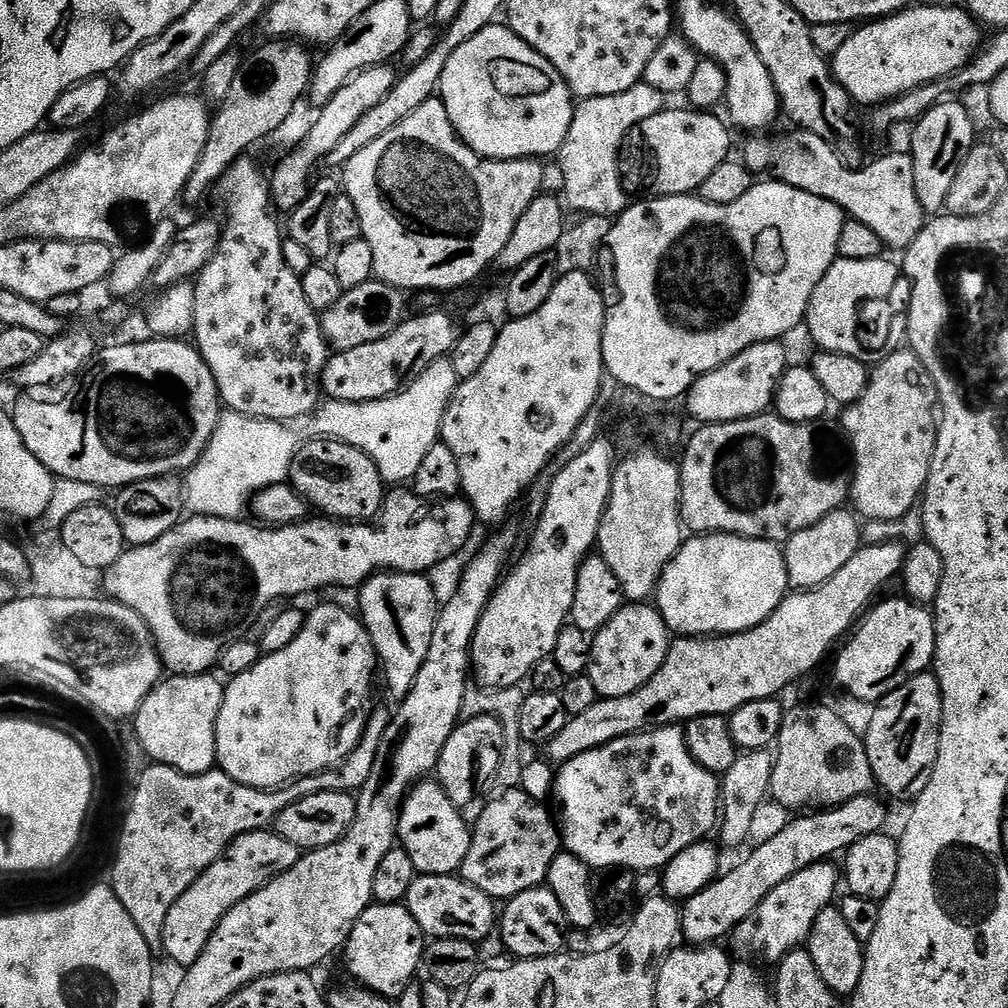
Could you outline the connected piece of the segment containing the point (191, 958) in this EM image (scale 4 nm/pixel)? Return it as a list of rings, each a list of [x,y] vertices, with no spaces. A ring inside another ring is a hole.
[[[275,830],[242,834],[199,876],[194,886],[190,886],[190,890],[186,890],[174,906],[170,906],[162,930],[163,955],[181,964],[181,969],[194,966],[194,962],[202,958],[202,950],[206,950],[206,942],[210,942],[210,934],[214,934],[218,922],[222,922],[222,918],[226,918],[238,902],[266,886],[268,880],[290,870],[290,866],[299,862],[301,855],[301,849],[296,848],[294,842],[286,842],[286,838],[279,836]]]

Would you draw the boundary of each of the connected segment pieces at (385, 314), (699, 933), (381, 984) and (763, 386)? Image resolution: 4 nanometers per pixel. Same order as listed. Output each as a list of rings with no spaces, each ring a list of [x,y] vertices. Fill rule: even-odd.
[[[375,278],[366,281],[362,286],[354,286],[345,290],[342,298],[338,298],[338,302],[334,302],[334,306],[330,306],[330,310],[322,314],[324,338],[328,341],[329,349],[345,352],[354,350],[354,346],[366,346],[366,342],[378,342],[378,338],[386,338],[386,334],[390,334],[399,324],[403,324],[409,315],[408,300],[404,296],[407,295],[401,289],[384,284]]]
[[[879,795],[859,796],[835,808],[800,814],[797,820],[780,828],[769,840],[764,840],[737,868],[728,873],[717,875],[711,884],[706,885],[698,894],[683,901],[680,908],[680,935],[689,945],[712,946],[720,939],[731,937],[742,921],[752,916],[761,902],[786,878],[794,878],[812,864],[823,864],[833,859],[832,855],[847,852],[854,842],[875,832],[884,832],[888,812],[879,800]]]
[[[371,903],[361,914],[354,930],[344,943],[342,957],[348,963],[348,972],[357,985],[377,992],[379,996],[395,998],[417,979],[424,959],[426,937],[423,930],[414,922],[410,910],[403,903]]]
[[[780,340],[758,342],[730,358],[730,362],[696,379],[686,397],[688,412],[697,420],[695,423],[700,426],[725,424],[765,415],[773,407],[782,374],[790,367],[788,352],[782,345]]]

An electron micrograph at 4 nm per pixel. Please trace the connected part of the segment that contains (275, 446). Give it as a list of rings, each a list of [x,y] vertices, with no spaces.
[[[225,411],[220,417],[218,426],[214,430],[214,434],[210,438],[210,442],[206,446],[202,458],[193,468],[189,468],[186,475],[183,477],[182,487],[184,489],[184,502],[187,511],[193,516],[213,516],[214,518],[222,518],[223,520],[238,520],[245,515],[243,512],[246,512],[252,497],[255,496],[256,493],[261,492],[263,488],[285,483],[285,481],[289,479],[292,471],[292,459],[296,457],[296,450],[298,447],[295,434],[288,428],[291,427],[289,427],[287,423],[278,420],[259,420],[256,416],[243,416],[237,412]]]

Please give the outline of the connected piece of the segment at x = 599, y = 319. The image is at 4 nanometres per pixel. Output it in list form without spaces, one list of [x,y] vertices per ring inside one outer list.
[[[587,271],[565,272],[557,279],[554,290],[550,290],[550,298],[534,310],[534,314],[526,314],[509,319],[508,325],[503,325],[498,334],[498,342],[494,342],[494,351],[490,354],[490,359],[482,365],[482,370],[474,374],[474,378],[466,378],[459,381],[456,386],[456,392],[452,395],[452,401],[448,404],[446,414],[442,418],[440,427],[440,440],[454,454],[454,459],[458,461],[458,470],[462,473],[463,499],[468,501],[468,505],[474,510],[477,521],[484,524],[503,525],[504,519],[508,516],[508,511],[519,502],[524,496],[524,491],[547,470],[555,461],[556,455],[562,451],[577,430],[579,423],[585,418],[587,411],[594,406],[595,399],[598,398],[599,382],[605,372],[604,359],[602,358],[602,334],[604,333],[604,313],[606,311],[606,299],[602,293],[596,289],[596,284],[590,278]]]

